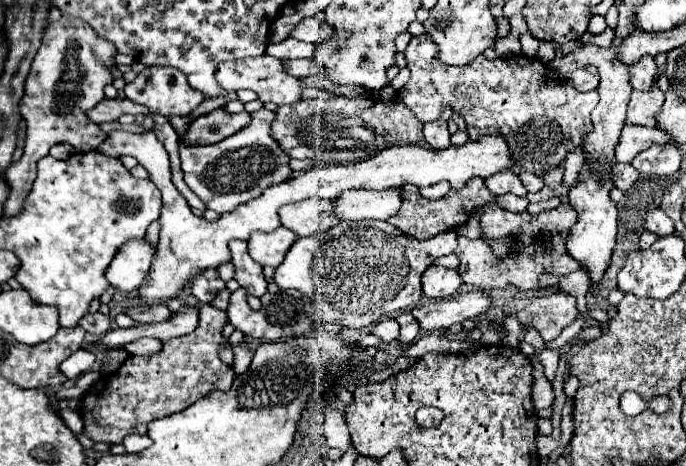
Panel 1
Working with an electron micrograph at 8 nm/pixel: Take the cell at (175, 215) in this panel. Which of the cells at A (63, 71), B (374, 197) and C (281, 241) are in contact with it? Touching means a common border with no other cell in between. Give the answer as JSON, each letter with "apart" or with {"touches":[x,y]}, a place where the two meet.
{"A":{"touches":[103,141]},"B":{"touches":[376,189]},"C":{"touches":[263,231]}}

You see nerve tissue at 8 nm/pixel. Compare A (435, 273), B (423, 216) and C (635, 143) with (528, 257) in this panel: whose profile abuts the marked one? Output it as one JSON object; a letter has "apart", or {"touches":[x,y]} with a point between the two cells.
{"A":{"touches":[460,276]},"B":{"touches":[486,204]},"C":"apart"}

